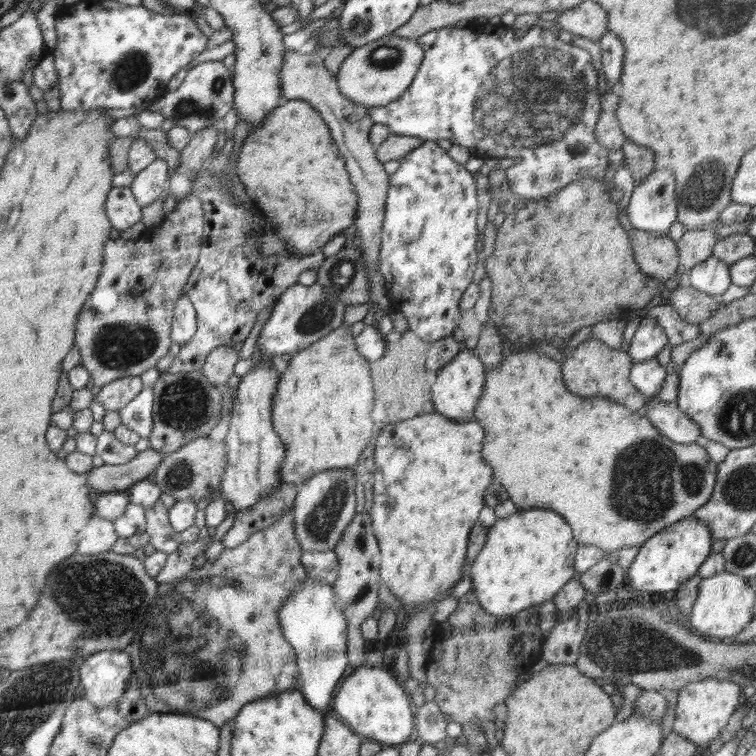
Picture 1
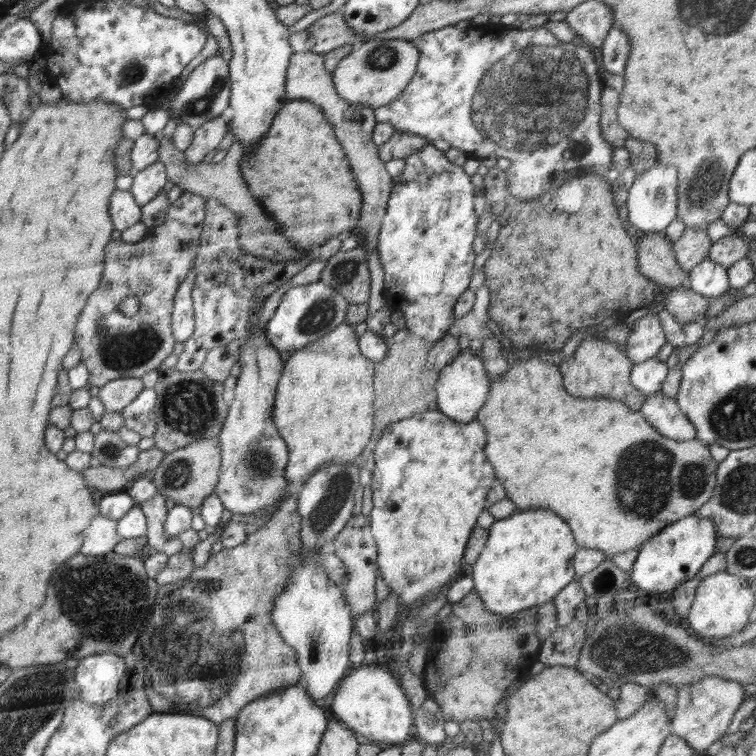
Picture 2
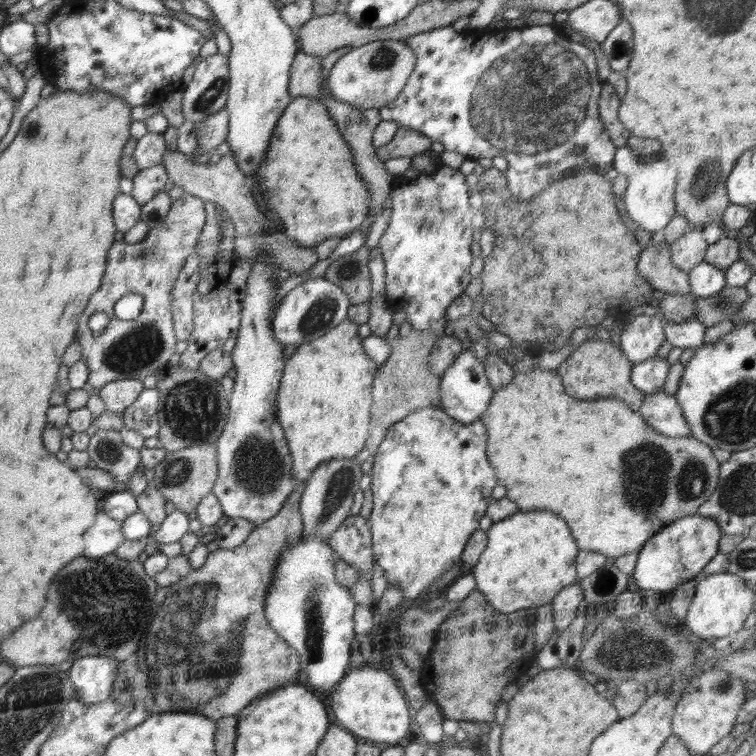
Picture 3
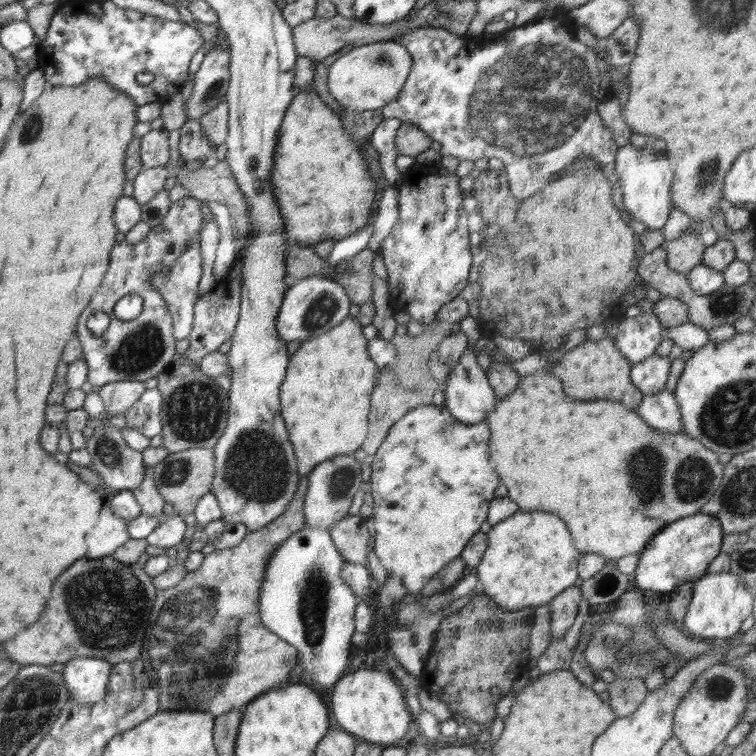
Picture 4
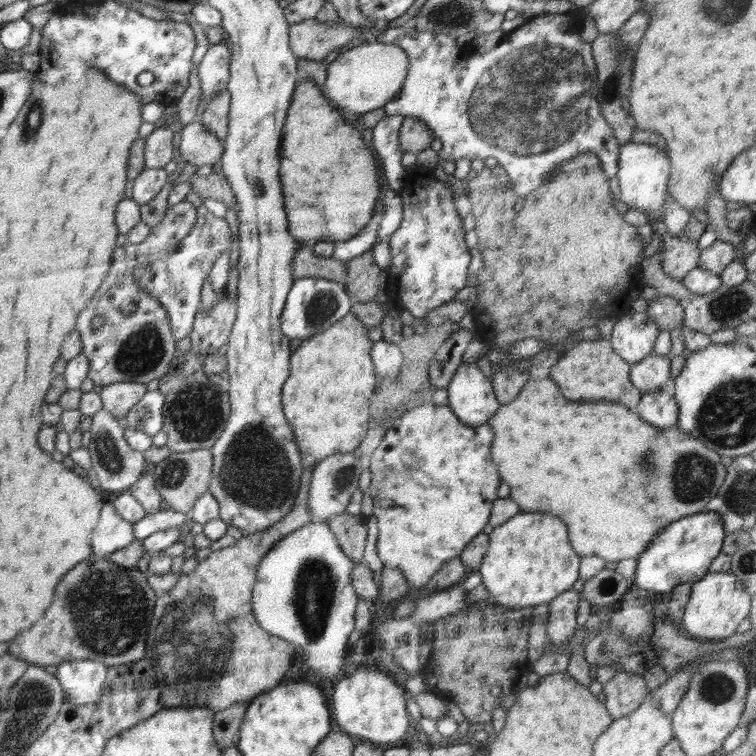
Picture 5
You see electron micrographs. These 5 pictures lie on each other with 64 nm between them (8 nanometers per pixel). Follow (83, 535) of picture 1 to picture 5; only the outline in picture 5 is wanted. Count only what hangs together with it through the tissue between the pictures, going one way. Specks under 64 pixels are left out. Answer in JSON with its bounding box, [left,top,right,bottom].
[90,502,136,557]

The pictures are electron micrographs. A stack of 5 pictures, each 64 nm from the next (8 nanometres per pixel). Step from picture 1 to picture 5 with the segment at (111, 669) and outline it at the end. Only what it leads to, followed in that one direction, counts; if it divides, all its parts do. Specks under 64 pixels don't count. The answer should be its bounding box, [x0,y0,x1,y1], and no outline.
[54,659,109,705]

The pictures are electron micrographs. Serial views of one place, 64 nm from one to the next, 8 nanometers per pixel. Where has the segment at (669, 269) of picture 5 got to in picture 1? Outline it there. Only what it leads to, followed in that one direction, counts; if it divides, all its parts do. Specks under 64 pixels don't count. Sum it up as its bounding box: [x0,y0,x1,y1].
[675,226,718,272]

